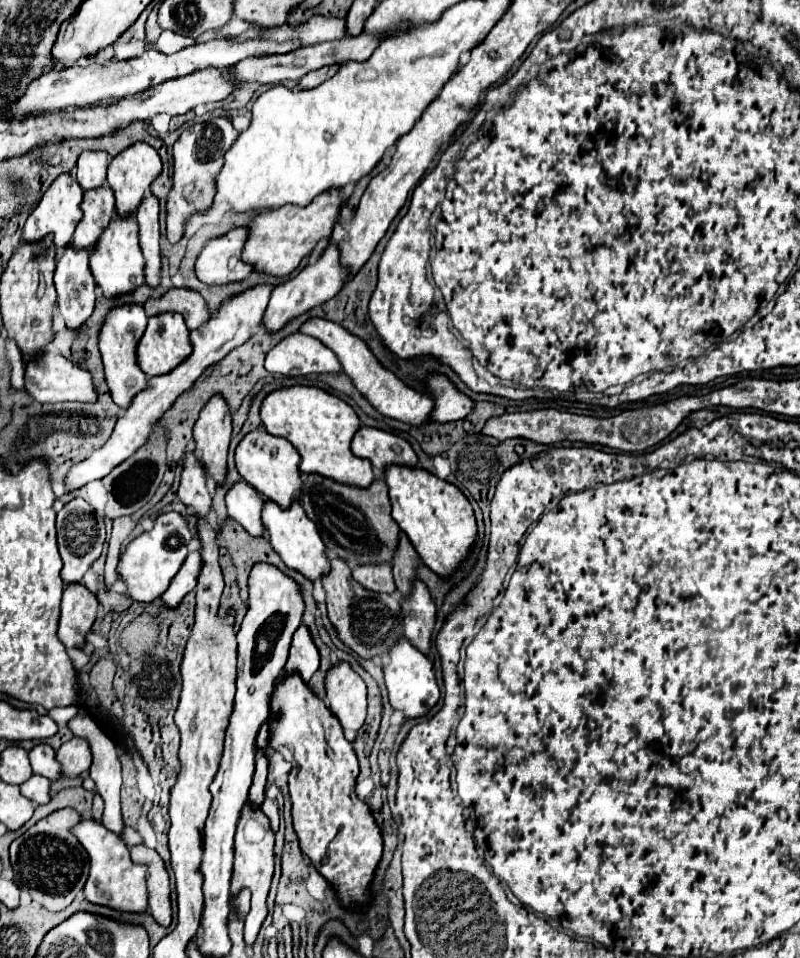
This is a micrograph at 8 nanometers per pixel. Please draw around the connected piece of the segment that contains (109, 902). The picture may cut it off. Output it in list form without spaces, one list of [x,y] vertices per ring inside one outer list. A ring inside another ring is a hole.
[[[81,819],[77,827],[73,827],[73,835],[89,853],[91,873],[85,883],[85,899],[95,905],[105,905],[121,913],[145,913],[147,911],[147,889],[145,889],[145,867],[135,865],[129,857],[129,847],[121,841],[119,835],[107,831],[103,823],[95,823],[93,819]]]

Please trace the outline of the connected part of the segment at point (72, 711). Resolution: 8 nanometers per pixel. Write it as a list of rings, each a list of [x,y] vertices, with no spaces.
[[[74,705],[69,707],[53,708],[48,712],[48,715],[54,719],[59,727],[65,726],[78,713],[78,708]]]

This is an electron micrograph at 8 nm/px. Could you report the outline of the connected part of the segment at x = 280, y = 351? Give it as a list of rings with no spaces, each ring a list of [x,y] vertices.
[[[295,333],[269,351],[265,369],[269,373],[297,377],[311,373],[341,373],[341,363],[319,339]]]

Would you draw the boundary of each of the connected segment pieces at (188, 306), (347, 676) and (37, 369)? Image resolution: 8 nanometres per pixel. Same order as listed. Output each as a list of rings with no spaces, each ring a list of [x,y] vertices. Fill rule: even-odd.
[[[171,289],[161,299],[149,299],[143,309],[147,317],[155,317],[161,313],[181,313],[189,331],[199,329],[211,317],[205,299],[191,289]]]
[[[337,663],[325,679],[327,703],[345,731],[357,733],[367,715],[367,687],[363,679],[349,667]]]
[[[43,353],[41,357],[27,361],[25,365],[25,389],[27,393],[39,403],[59,403],[59,401],[81,401],[81,403],[95,403],[97,391],[93,385],[93,377],[87,369],[77,367],[63,355]]]

